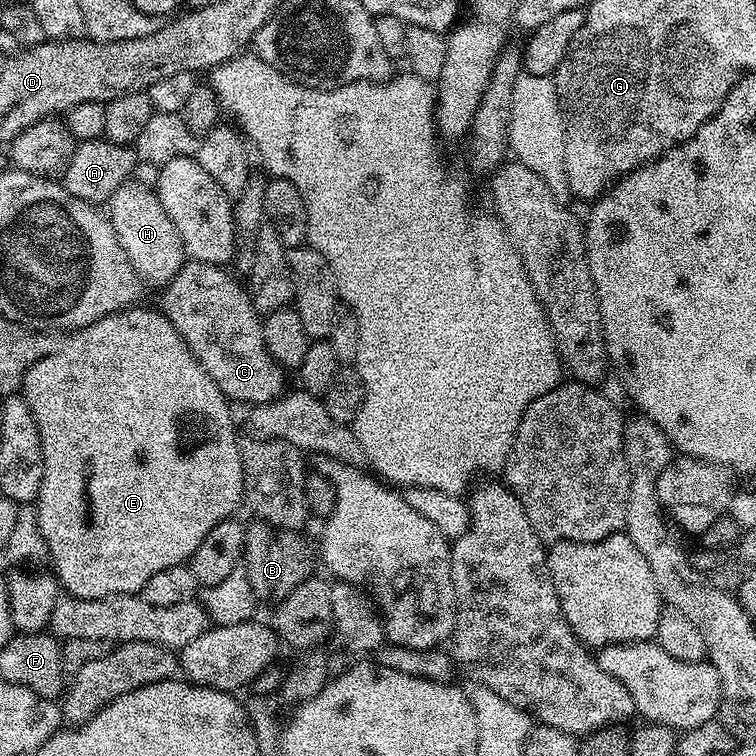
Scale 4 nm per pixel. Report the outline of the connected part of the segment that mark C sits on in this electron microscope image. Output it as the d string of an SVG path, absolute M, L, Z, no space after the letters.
M189 259L180 267L174 279L163 285L161 292L164 293L160 296L160 304L158 303L159 311L172 323L174 330L178 330L202 370L206 370L206 374L214 378L218 390L222 390L229 401L241 400L242 403L248 404L247 406L255 406L270 403L285 394L286 372L266 350L266 342L262 336L261 313L253 306L247 287L227 267Z

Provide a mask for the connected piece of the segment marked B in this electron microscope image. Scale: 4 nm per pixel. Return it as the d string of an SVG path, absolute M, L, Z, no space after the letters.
M257 519L256 524L248 524L244 530L244 558L242 565L253 587L257 601L269 600L275 606L301 582L313 575L312 556L308 544L295 531L275 528L265 520Z

